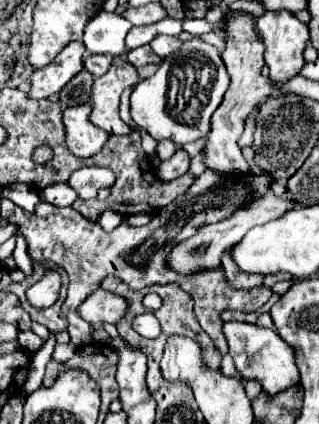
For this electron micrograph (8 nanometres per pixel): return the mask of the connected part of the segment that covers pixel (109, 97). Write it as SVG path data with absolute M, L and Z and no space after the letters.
M116 56L112 60L110 70L94 80L92 96L90 96L90 120L98 128L104 128L108 134L130 134L130 126L124 124L118 116L120 96L126 88L136 86L140 76L136 68L126 60Z

